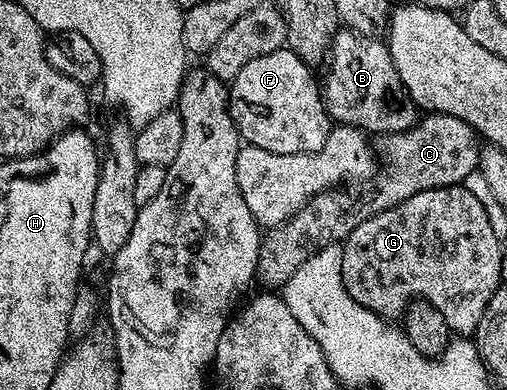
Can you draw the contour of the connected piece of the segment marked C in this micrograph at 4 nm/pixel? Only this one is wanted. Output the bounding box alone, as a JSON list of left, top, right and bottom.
[255,112,481,290]

